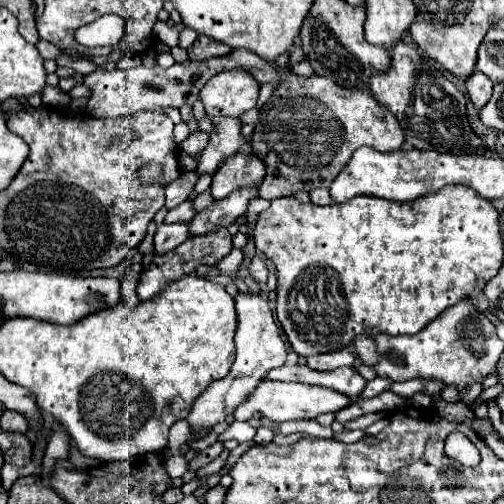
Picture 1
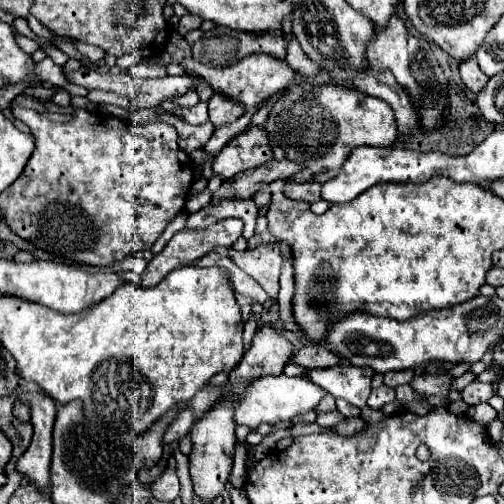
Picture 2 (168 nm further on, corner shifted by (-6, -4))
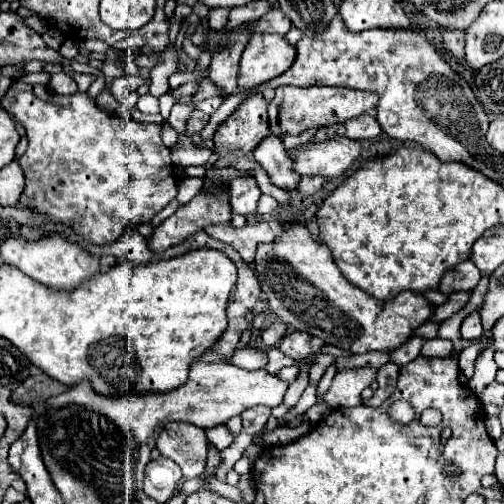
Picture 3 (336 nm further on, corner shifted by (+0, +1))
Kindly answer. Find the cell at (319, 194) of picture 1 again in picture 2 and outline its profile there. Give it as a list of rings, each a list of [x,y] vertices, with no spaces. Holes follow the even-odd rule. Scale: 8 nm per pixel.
[[[285,180],[285,196],[291,198],[291,200],[303,200],[303,202],[313,202],[313,200],[319,200],[319,188],[321,184],[317,182],[287,182]]]

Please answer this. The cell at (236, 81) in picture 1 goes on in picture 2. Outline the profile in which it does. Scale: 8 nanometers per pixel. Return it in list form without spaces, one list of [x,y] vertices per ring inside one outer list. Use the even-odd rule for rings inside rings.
[[[251,54],[243,60],[239,60],[239,64],[229,66],[229,68],[207,68],[192,57],[182,60],[180,64],[185,71],[203,76],[213,86],[213,90],[227,92],[227,96],[231,96],[233,100],[239,100],[247,108],[253,108],[259,102],[267,100],[269,96],[277,94],[279,90],[287,88],[295,78],[295,70],[287,64],[287,60],[279,60],[279,58],[267,56],[267,54]]]

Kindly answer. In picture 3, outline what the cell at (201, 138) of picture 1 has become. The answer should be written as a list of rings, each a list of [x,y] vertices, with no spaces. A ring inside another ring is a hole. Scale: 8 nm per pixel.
[[[195,109],[195,111],[191,113],[187,125],[185,125],[185,135],[187,135],[187,137],[199,135],[199,133],[205,129],[207,123],[209,123],[209,115],[205,115],[203,111],[197,111],[197,109]]]

